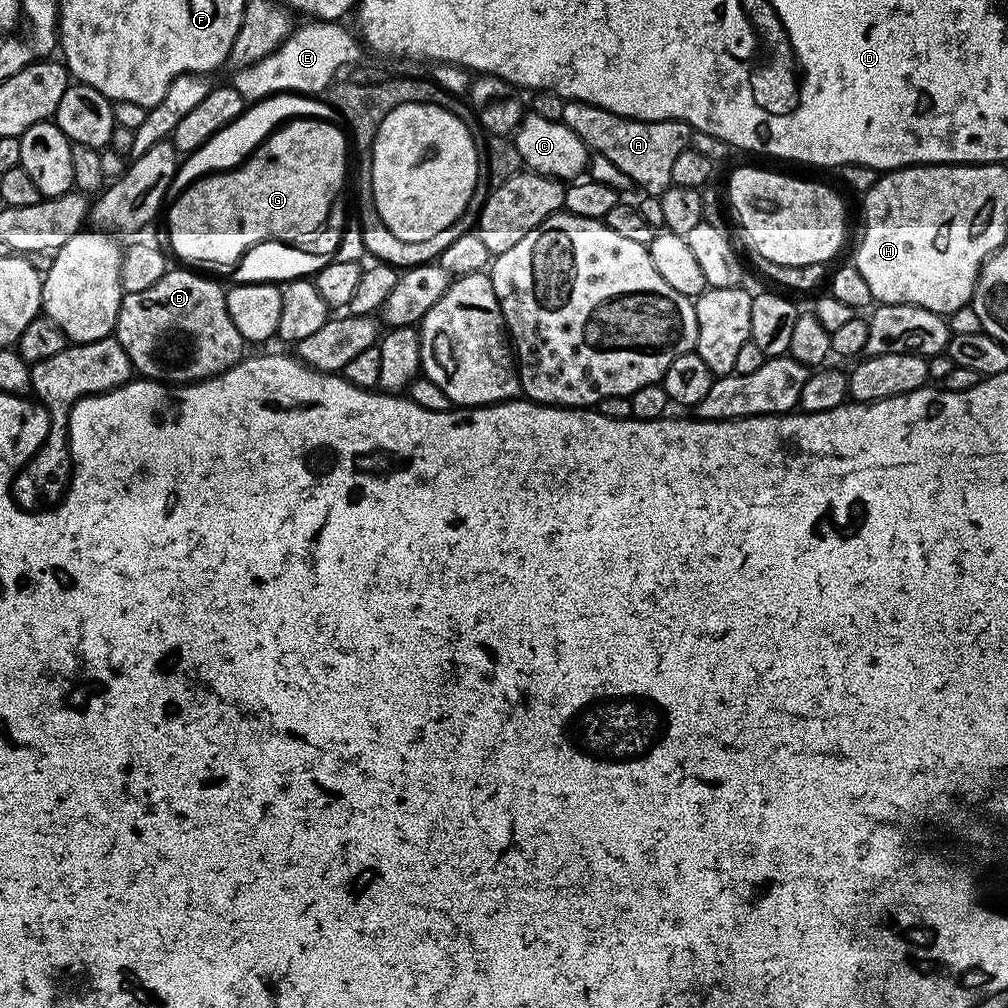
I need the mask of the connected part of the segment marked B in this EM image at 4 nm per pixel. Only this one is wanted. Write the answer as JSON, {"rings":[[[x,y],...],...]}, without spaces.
{"rings":[[[184,266],[176,267],[165,272],[164,276],[158,278],[158,282],[154,282],[154,286],[149,286],[147,290],[124,293],[114,333],[122,350],[126,350],[133,369],[141,377],[173,386],[195,384],[198,380],[220,376],[234,367],[246,352],[246,341],[242,338],[242,334],[238,334],[238,326],[230,322],[224,297],[225,289],[219,288],[214,281],[199,276],[196,273],[199,271],[189,270]]]}

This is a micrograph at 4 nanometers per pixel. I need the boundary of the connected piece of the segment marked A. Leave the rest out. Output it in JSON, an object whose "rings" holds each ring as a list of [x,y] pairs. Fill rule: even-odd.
{"rings":[[[577,100],[565,103],[560,123],[574,130],[574,134],[578,134],[581,142],[595,155],[610,158],[610,162],[614,162],[614,166],[618,166],[618,170],[622,170],[622,174],[626,174],[626,178],[630,178],[637,189],[641,188],[639,190],[641,193],[649,196],[661,196],[672,187],[674,161],[678,159],[678,154],[682,154],[682,150],[690,147],[694,131],[689,124],[681,120],[630,120],[626,116],[615,116],[613,112],[605,108],[583,104]]]}

